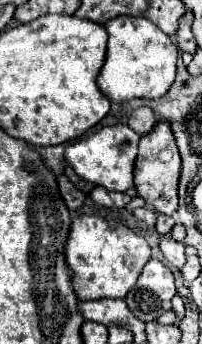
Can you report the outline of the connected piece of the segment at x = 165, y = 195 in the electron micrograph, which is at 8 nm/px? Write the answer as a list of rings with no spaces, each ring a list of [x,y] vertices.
[[[159,121],[159,123],[155,123],[155,127],[149,133],[141,135],[141,141],[139,141],[139,155],[137,155],[137,161],[135,161],[137,193],[157,213],[173,215],[177,211],[179,175],[181,175],[181,155],[179,155],[179,149],[175,145],[171,125],[167,121]]]

